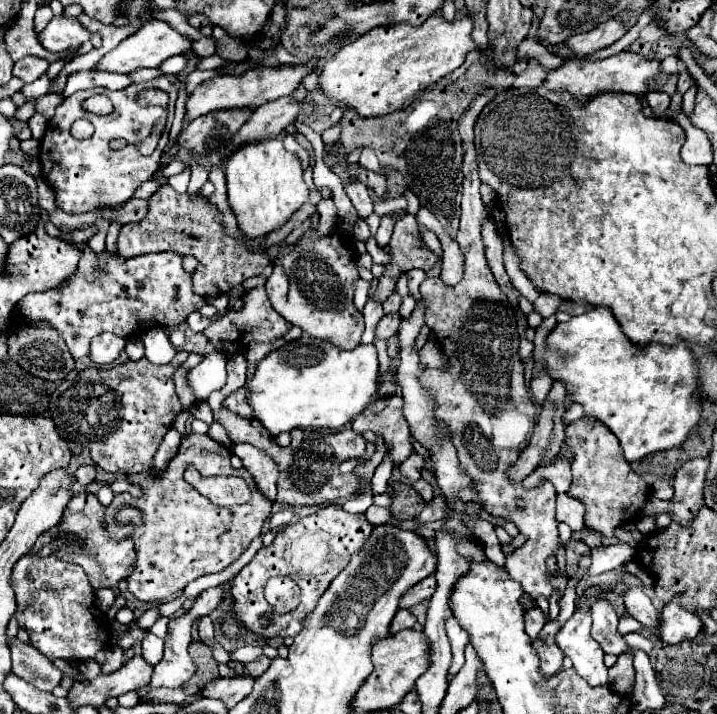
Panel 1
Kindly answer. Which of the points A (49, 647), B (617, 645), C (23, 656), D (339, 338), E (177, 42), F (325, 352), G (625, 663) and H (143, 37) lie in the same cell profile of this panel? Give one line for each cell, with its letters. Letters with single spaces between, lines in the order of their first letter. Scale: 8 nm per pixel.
A
B
C
D
E H
F
G

